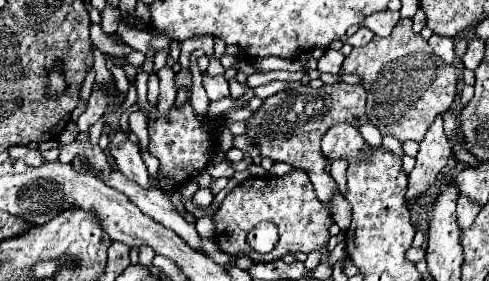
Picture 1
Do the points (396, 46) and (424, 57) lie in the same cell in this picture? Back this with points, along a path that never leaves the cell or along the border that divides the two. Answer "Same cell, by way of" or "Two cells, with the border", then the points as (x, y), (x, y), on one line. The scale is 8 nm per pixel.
Same cell, by way of (412, 48)

